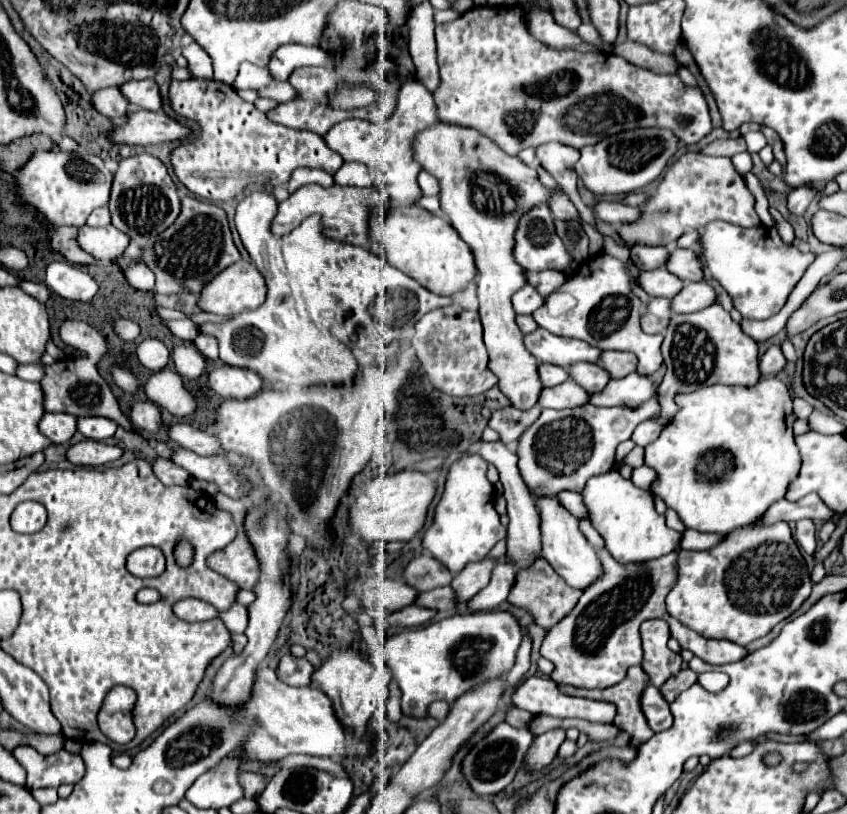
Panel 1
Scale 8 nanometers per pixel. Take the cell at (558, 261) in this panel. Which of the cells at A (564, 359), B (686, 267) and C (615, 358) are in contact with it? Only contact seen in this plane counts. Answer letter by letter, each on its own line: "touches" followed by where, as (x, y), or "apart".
A: apart
B: apart
C: apart

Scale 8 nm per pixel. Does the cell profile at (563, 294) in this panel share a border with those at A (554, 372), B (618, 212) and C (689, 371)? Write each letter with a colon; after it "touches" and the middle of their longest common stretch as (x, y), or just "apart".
A: apart
B: apart
C: touches (660, 348)

